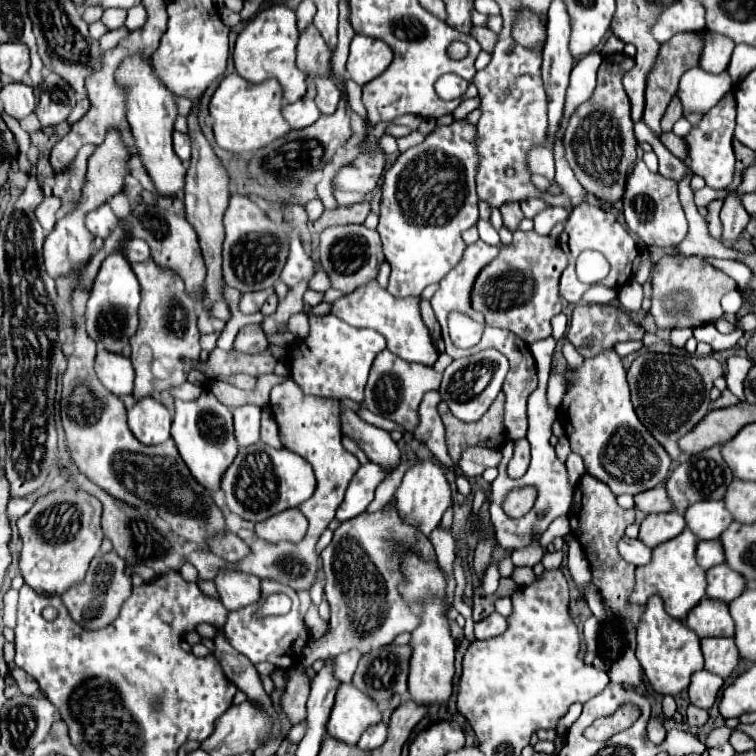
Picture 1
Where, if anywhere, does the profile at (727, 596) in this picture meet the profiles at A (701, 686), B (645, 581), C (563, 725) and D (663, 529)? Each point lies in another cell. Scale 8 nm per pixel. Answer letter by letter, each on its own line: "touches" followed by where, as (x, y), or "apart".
A: apart
B: touches (706, 583)
C: apart
D: apart

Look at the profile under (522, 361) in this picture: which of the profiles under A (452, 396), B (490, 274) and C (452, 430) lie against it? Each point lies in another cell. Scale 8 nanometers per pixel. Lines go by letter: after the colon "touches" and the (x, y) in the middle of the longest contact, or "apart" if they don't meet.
A: touches (503, 355)
B: touches (509, 331)
C: touches (503, 415)

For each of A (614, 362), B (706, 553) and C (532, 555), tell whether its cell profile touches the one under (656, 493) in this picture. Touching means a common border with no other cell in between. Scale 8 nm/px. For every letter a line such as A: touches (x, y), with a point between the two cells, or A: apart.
A: touches (647, 489)
B: apart
C: apart

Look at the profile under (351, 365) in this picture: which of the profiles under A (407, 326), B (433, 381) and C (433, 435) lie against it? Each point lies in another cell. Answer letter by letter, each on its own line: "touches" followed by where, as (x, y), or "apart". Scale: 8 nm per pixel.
A: touches (361, 327)
B: touches (368, 374)
C: apart

